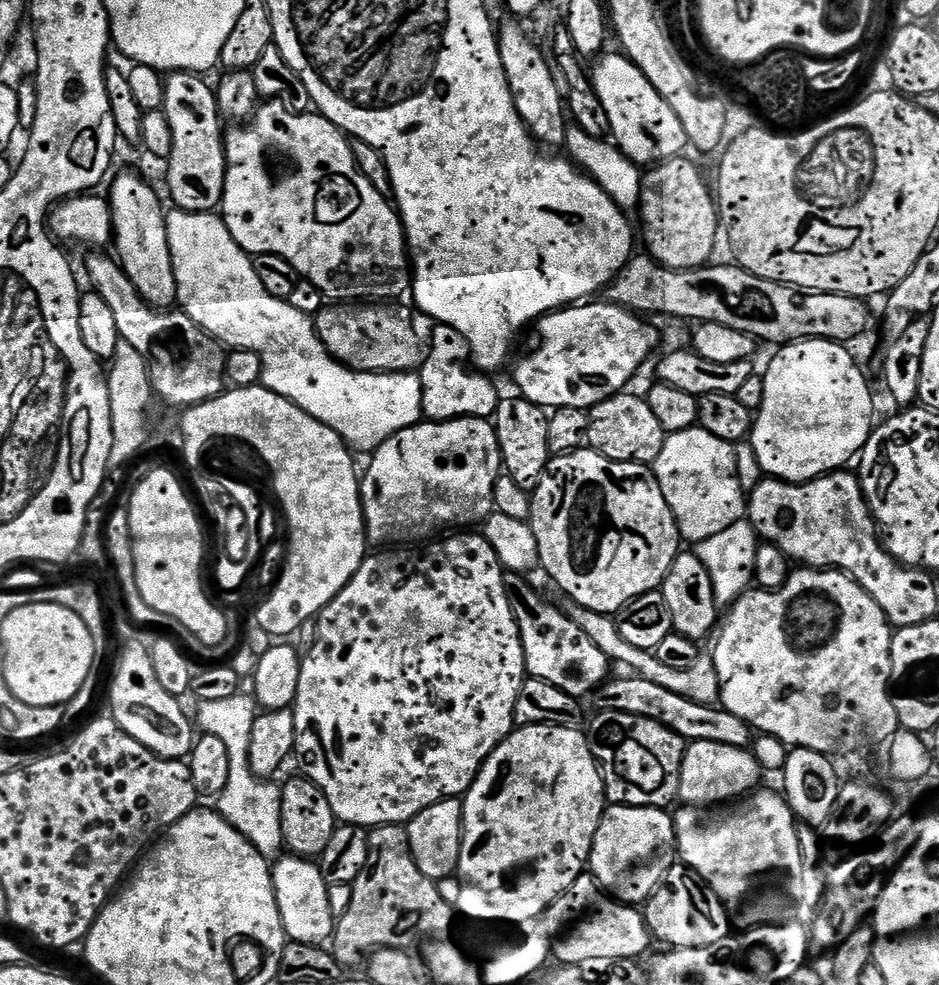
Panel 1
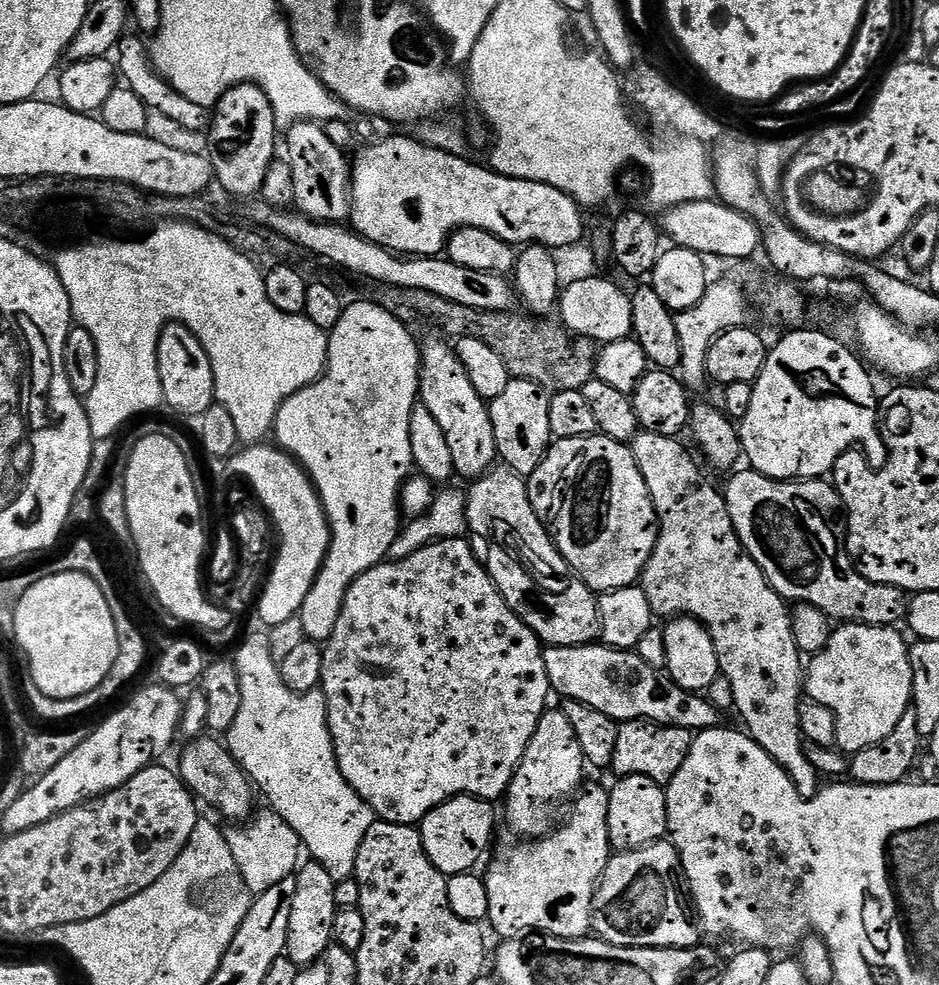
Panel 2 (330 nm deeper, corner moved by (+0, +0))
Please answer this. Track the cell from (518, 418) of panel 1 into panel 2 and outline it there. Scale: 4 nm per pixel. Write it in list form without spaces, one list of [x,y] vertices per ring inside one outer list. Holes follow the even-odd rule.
[[[509,379],[506,390],[488,404],[490,422],[494,426],[497,457],[503,467],[511,468],[525,478],[534,474],[554,443],[550,430],[549,393],[532,381]]]

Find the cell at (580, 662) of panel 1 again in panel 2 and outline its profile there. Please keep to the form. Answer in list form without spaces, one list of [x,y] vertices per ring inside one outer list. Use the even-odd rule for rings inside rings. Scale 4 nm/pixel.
[[[603,642],[557,648],[548,646],[544,648],[544,665],[548,675],[548,687],[555,695],[557,692],[564,700],[594,706],[594,710],[602,710],[602,714],[617,722],[646,720],[649,724],[662,724],[665,728],[684,728],[693,734],[705,732],[708,728],[721,727],[722,713],[712,705],[707,695],[682,690],[682,686],[674,683],[664,672],[646,666],[646,662],[642,662],[642,658],[637,656],[635,651],[610,648]]]

